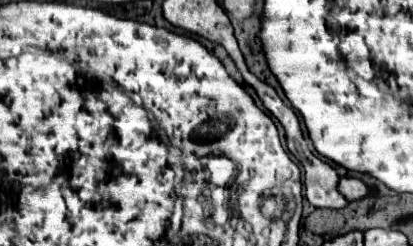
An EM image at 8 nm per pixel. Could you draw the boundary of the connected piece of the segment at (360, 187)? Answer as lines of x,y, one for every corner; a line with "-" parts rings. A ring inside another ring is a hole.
342,177
338,183
338,189
342,195
346,195
348,201
362,199
370,193
370,187
362,179
356,179
356,177

